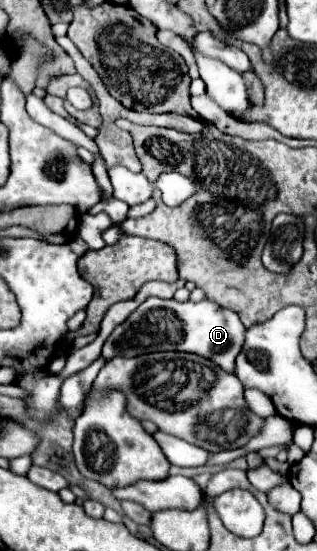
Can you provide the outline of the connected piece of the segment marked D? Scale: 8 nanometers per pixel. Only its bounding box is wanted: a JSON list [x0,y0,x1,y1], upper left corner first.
[102,297,246,371]

